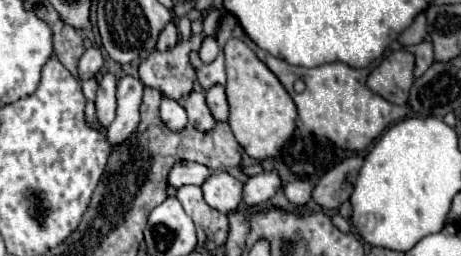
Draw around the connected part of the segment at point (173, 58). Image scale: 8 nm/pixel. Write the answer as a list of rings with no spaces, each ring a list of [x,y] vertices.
[[[179,40],[175,48],[167,52],[155,50],[147,60],[139,64],[139,80],[149,86],[163,90],[167,98],[179,100],[193,90],[195,71],[189,62],[189,52],[197,50],[195,42]]]

